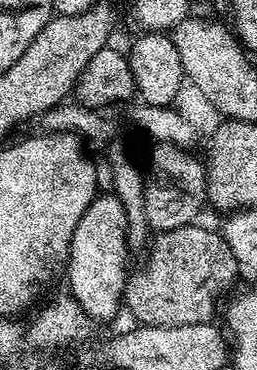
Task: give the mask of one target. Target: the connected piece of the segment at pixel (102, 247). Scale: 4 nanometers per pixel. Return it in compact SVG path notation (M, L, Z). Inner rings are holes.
M104 193L96 194L95 199L89 205L89 209L85 213L85 217L81 217L81 221L77 221L75 226L75 232L73 233L73 241L71 242L71 252L67 255L67 261L65 264L65 275L67 271L67 287L66 290L69 292L71 298L77 301L77 305L81 310L83 310L84 315L90 317L92 320L95 319L111 319L115 314L118 313L119 307L121 311L121 304L125 299L125 292L127 289L127 281L129 278L129 267L126 267L127 263L127 254L129 254L129 248L127 245L127 214L125 209L121 205L121 201L113 193Z

